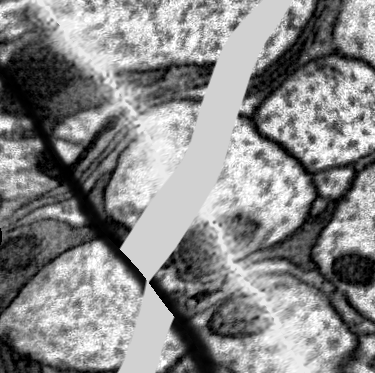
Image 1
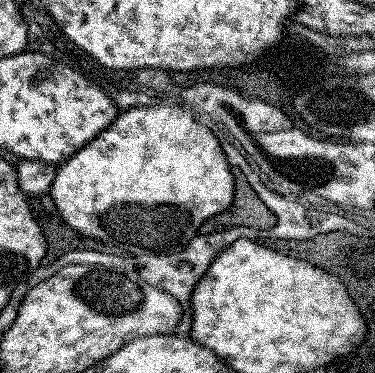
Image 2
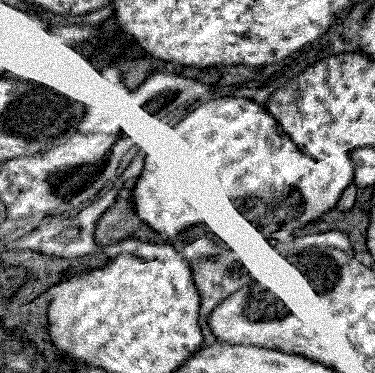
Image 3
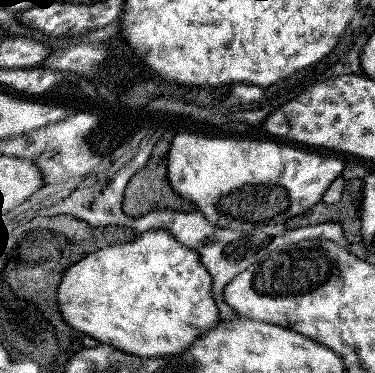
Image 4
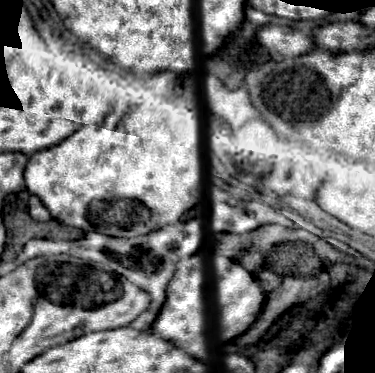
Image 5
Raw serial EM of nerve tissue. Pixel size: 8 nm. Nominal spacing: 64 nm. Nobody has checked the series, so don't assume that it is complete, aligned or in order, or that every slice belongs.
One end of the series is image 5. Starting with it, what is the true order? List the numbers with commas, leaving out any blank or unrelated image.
5, 4, 3, 2, 1

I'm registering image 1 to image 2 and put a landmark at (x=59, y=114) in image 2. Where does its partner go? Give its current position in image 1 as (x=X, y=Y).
(x=316, y=119)

